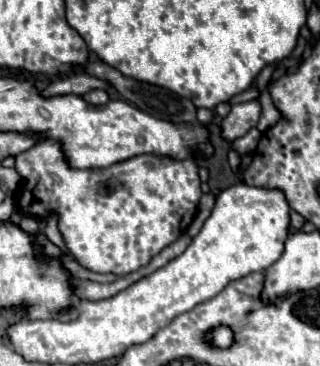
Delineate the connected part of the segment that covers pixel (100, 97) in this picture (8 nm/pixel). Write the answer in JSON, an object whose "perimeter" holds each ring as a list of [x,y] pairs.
{"perimeter":[[[96,89],[96,91],[90,91],[84,95],[84,101],[88,101],[90,105],[104,105],[108,99],[110,99],[108,93],[102,89]]]}

